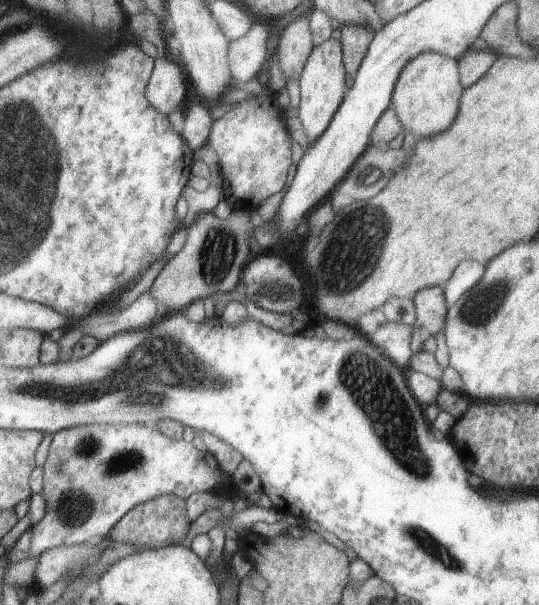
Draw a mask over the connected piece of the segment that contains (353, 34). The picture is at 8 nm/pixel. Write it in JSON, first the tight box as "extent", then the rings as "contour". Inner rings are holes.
{"extent":[340,24,376,78],"contour":[[[345,24],[340,27],[340,30],[342,31],[340,41],[342,42],[343,66],[345,66],[345,72],[354,78],[376,32],[359,24],[355,26]]]}

